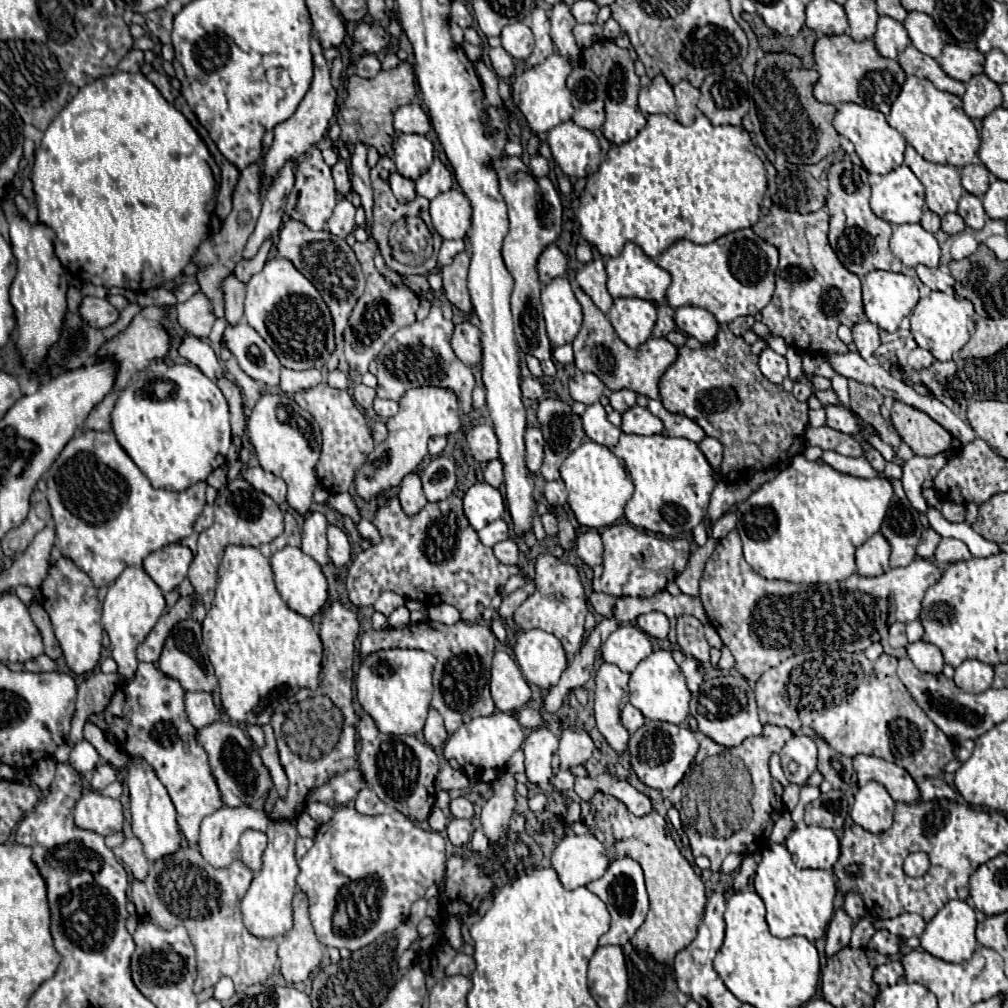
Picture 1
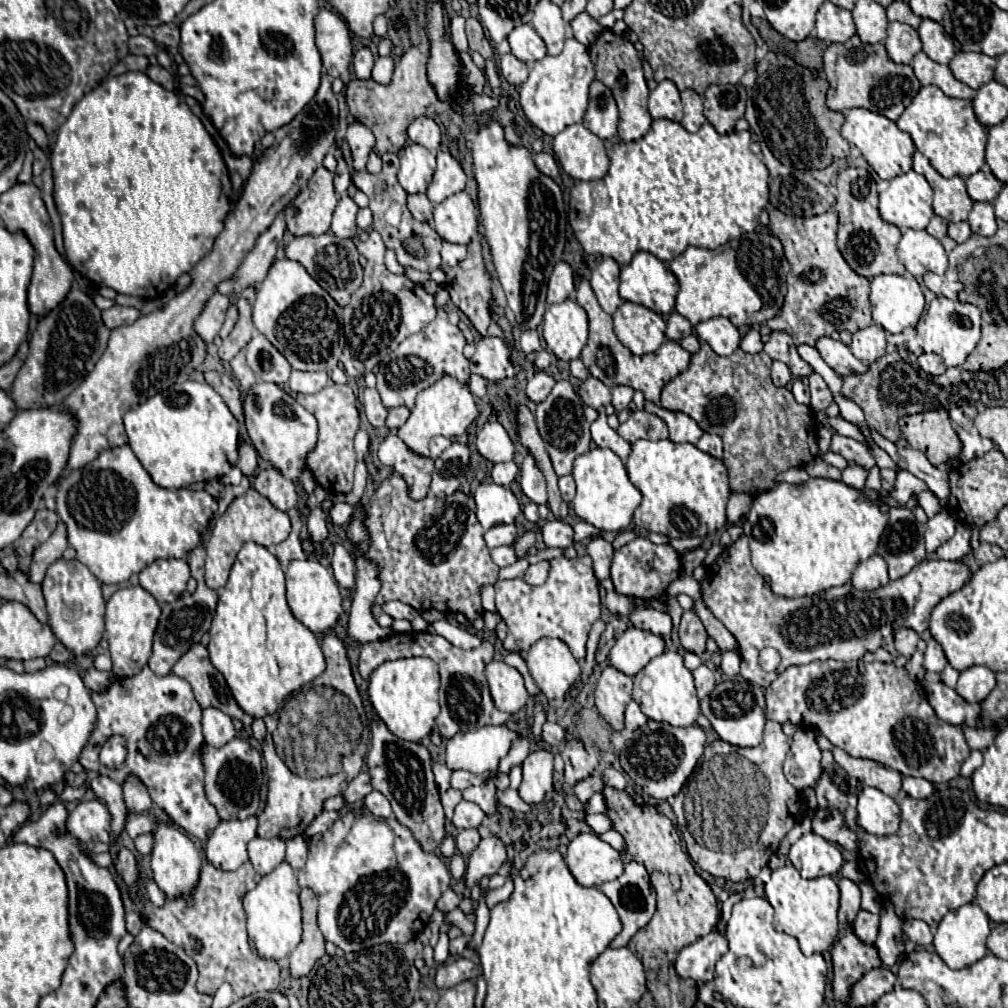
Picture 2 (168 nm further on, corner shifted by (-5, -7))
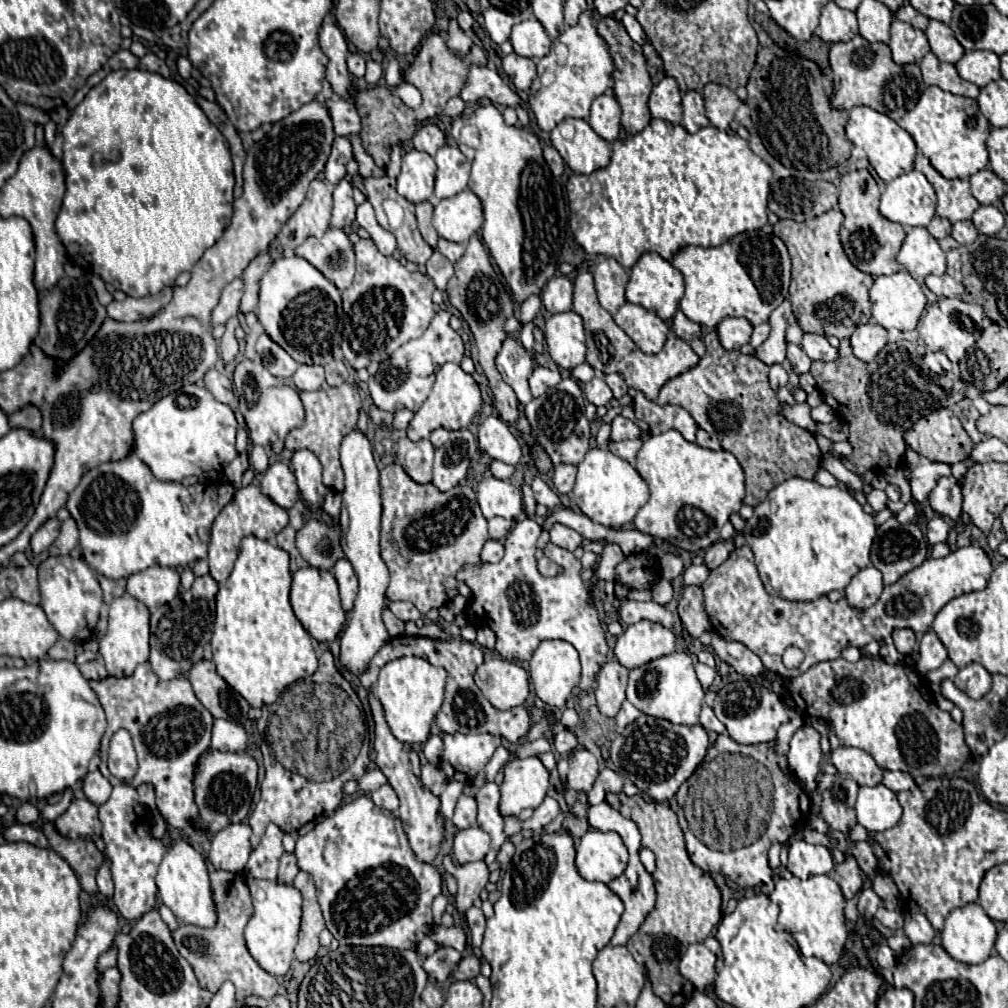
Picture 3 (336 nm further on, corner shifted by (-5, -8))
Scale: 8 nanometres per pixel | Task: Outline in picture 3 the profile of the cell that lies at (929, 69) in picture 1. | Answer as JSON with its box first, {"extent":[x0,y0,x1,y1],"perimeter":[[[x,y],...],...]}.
{"extent":[921,53,979,99],"perimeter":[[[927,53],[921,61],[921,73],[925,85],[937,85],[943,91],[955,93],[955,95],[965,95],[971,99],[979,97],[979,87],[961,79],[955,65],[951,63],[941,63],[933,53]]]}

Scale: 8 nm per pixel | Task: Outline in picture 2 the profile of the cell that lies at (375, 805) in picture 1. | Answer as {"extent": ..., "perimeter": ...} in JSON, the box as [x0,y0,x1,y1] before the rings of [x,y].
{"extent":[363,790,393,818],"perimeter":[[[373,790],[371,794],[367,794],[365,800],[363,800],[363,804],[377,818],[389,818],[389,816],[393,816],[389,800],[381,792],[377,792],[377,790]]]}

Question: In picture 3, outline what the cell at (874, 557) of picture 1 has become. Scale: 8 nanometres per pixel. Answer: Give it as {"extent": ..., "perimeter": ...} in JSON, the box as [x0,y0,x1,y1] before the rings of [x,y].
{"extent":[845,567,883,611],"perimeter":[[[867,567],[859,571],[851,583],[845,587],[845,599],[855,607],[857,611],[865,611],[871,607],[883,591],[883,577],[875,567]]]}

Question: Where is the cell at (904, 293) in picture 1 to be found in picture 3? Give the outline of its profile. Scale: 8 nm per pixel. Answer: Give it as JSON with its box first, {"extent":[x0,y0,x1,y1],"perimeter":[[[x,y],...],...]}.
{"extent":[869,271,925,331],"perimeter":[[[897,271],[893,275],[879,275],[875,277],[875,283],[869,291],[869,299],[871,299],[871,311],[873,311],[873,319],[885,327],[885,329],[899,329],[899,331],[911,331],[915,329],[921,313],[924,312],[925,295],[923,289],[919,287],[919,283],[905,271]]]}

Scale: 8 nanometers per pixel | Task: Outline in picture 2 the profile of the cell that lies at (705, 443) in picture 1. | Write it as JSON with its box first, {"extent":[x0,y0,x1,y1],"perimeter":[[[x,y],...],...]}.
{"extent":[697,434,723,458],"perimeter":[[[703,434],[701,440],[697,442],[697,448],[711,454],[713,458],[721,458],[723,456],[723,444],[721,444],[721,438],[715,436],[715,434]]]}

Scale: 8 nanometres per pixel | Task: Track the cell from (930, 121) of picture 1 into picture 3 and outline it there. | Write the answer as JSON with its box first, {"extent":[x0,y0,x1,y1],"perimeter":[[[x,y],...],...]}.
{"extent":[899,87,991,179],"perimeter":[[[927,87],[917,105],[901,117],[899,125],[909,131],[917,149],[945,179],[969,179],[973,173],[989,165],[985,141],[991,123],[983,117],[975,99],[953,95],[939,87]]]}

